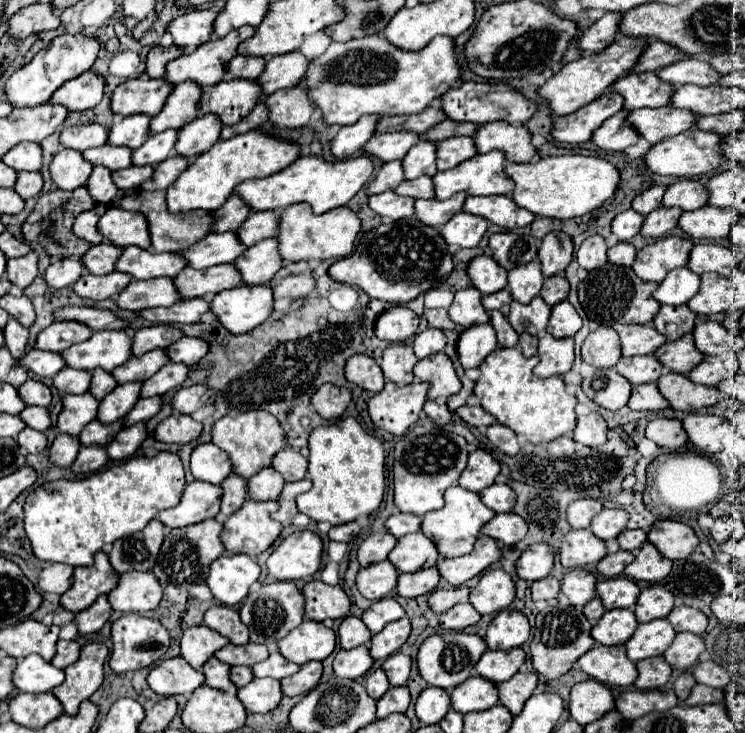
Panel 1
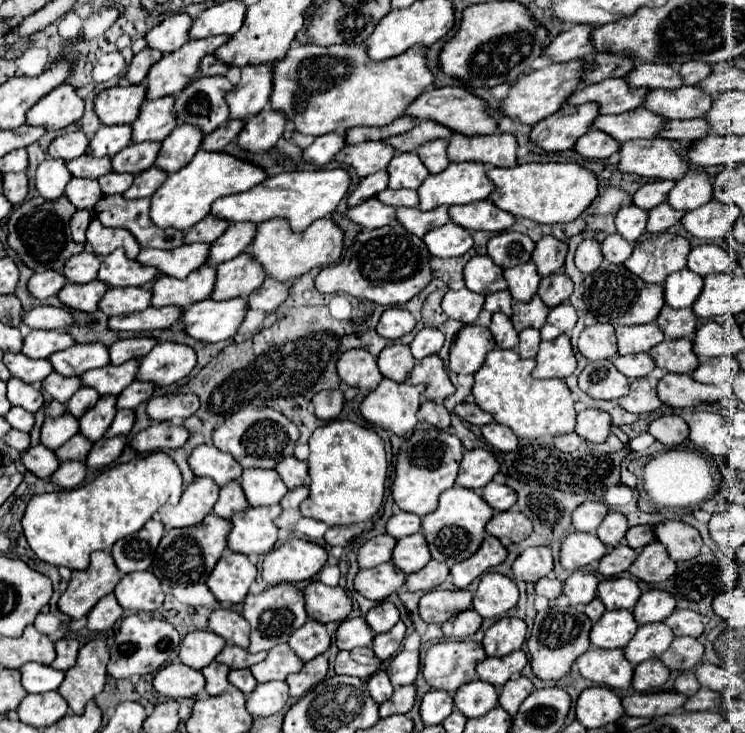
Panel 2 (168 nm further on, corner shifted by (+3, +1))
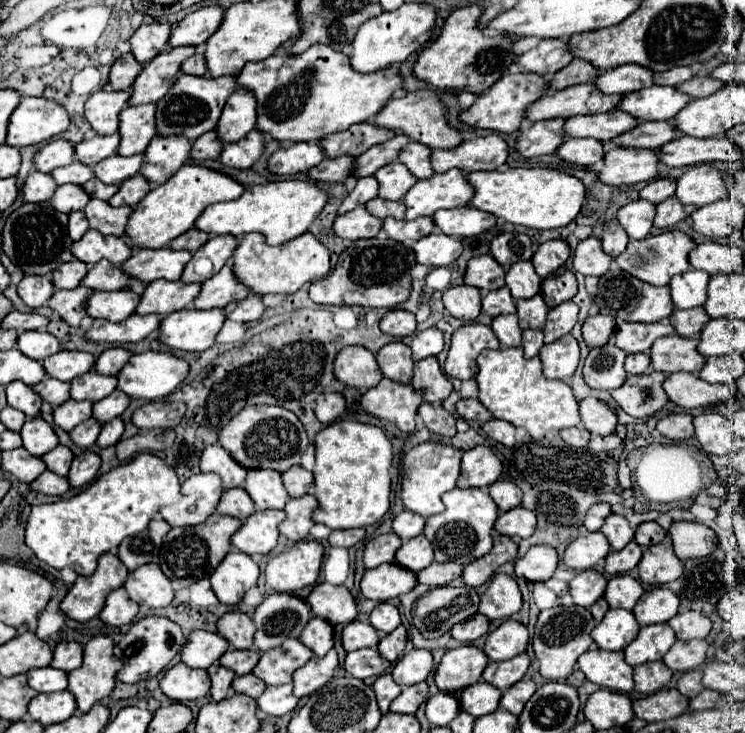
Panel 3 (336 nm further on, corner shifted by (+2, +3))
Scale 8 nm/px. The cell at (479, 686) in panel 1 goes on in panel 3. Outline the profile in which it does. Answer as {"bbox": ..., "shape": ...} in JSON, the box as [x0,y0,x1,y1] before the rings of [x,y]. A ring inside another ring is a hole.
{"bbox":[461,681,501,717],"shape":[[[477,681],[475,685],[469,685],[469,689],[461,691],[461,707],[473,717],[483,717],[487,713],[493,713],[499,707],[501,691],[485,681]]]}

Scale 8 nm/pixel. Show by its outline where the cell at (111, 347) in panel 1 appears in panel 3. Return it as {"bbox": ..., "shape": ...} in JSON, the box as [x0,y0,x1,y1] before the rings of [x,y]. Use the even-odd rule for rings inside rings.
{"bbox":[43,351,97,381],"shape":[[[59,351],[43,361],[43,367],[49,377],[59,381],[71,381],[93,369],[97,357],[85,351]]]}

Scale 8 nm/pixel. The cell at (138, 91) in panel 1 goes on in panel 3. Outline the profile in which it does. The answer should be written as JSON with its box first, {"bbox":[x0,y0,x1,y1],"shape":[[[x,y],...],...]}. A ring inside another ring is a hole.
{"bbox":[85,89,131,135],"shape":[[[103,89],[93,93],[85,103],[85,119],[99,135],[119,131],[119,113],[129,105],[131,91]]]}

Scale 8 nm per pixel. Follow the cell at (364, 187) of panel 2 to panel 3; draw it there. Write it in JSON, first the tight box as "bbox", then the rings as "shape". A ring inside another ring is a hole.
{"bbox":[339,175,377,215],"shape":[[[369,175],[369,177],[359,177],[355,189],[353,189],[353,191],[345,197],[345,201],[341,203],[339,215],[343,215],[343,213],[347,213],[347,211],[351,211],[351,209],[355,209],[355,207],[359,207],[359,205],[363,205],[363,203],[367,203],[367,201],[373,199],[373,197],[377,197],[377,179],[375,179],[373,175]]]}

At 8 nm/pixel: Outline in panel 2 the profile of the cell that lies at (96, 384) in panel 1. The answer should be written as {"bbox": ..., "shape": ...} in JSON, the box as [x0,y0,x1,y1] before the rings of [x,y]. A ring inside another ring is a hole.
{"bbox":[66,387,100,419],"shape":[[[80,387],[80,389],[72,395],[72,399],[68,401],[66,411],[68,411],[72,417],[80,419],[98,399],[100,399],[100,395],[96,395],[96,391],[92,391],[92,389],[88,389],[88,387]]]}

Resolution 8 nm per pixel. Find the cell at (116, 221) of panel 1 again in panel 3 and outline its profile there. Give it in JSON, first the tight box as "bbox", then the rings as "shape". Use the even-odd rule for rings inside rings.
{"bbox":[73,229,131,265],"shape":[[[87,229],[87,233],[73,243],[73,255],[85,263],[109,259],[111,263],[121,265],[131,257],[131,247],[119,237],[105,237],[95,229]]]}

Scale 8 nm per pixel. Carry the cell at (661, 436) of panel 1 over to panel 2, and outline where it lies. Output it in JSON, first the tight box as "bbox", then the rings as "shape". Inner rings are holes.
{"bbox":[648,415,688,449],"shape":[[[664,415],[650,423],[648,433],[670,449],[670,447],[678,447],[682,441],[688,439],[688,425],[678,415]]]}

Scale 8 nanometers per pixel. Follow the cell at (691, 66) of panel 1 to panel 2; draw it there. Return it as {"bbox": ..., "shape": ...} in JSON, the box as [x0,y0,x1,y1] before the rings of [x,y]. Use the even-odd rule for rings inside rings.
{"bbox":[626,63,682,89],"shape":[[[636,63],[626,77],[626,83],[630,87],[678,89],[682,85],[682,77],[672,67],[656,67],[654,63]]]}

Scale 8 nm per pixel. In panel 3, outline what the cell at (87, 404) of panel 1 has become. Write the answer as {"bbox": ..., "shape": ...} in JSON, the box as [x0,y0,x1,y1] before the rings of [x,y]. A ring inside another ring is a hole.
{"bbox":[21,417,59,457],"shape":[[[41,417],[27,419],[21,429],[21,437],[23,437],[23,447],[29,453],[39,455],[39,457],[59,445],[59,439],[57,439],[53,427]]]}

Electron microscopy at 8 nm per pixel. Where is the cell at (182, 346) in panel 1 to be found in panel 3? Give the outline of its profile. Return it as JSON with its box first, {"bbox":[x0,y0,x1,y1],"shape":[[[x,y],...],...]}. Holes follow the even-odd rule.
{"bbox":[117,351,189,401],"shape":[[[147,351],[147,353],[133,355],[129,363],[117,373],[117,379],[119,379],[117,389],[127,393],[133,399],[141,397],[141,399],[155,401],[173,393],[185,381],[187,375],[189,375],[189,363],[185,359],[179,359],[167,351]]]}

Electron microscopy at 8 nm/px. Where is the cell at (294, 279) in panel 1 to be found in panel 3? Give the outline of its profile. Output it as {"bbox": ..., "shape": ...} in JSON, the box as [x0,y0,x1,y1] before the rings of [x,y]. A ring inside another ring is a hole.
{"bbox":[225,297,265,323],"shape":[[[247,297],[243,301],[235,301],[225,307],[227,319],[241,321],[241,323],[255,323],[261,319],[263,313],[265,313],[263,297]]]}

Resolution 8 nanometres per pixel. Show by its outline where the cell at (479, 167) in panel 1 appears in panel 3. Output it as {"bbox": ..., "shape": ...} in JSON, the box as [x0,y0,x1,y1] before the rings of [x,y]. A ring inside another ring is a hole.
{"bbox":[405,169,473,219],"shape":[[[449,169],[425,181],[417,181],[407,191],[405,219],[433,215],[437,209],[463,207],[463,205],[469,205],[471,197],[473,197],[473,187],[469,187],[467,175],[461,173],[459,169]]]}

